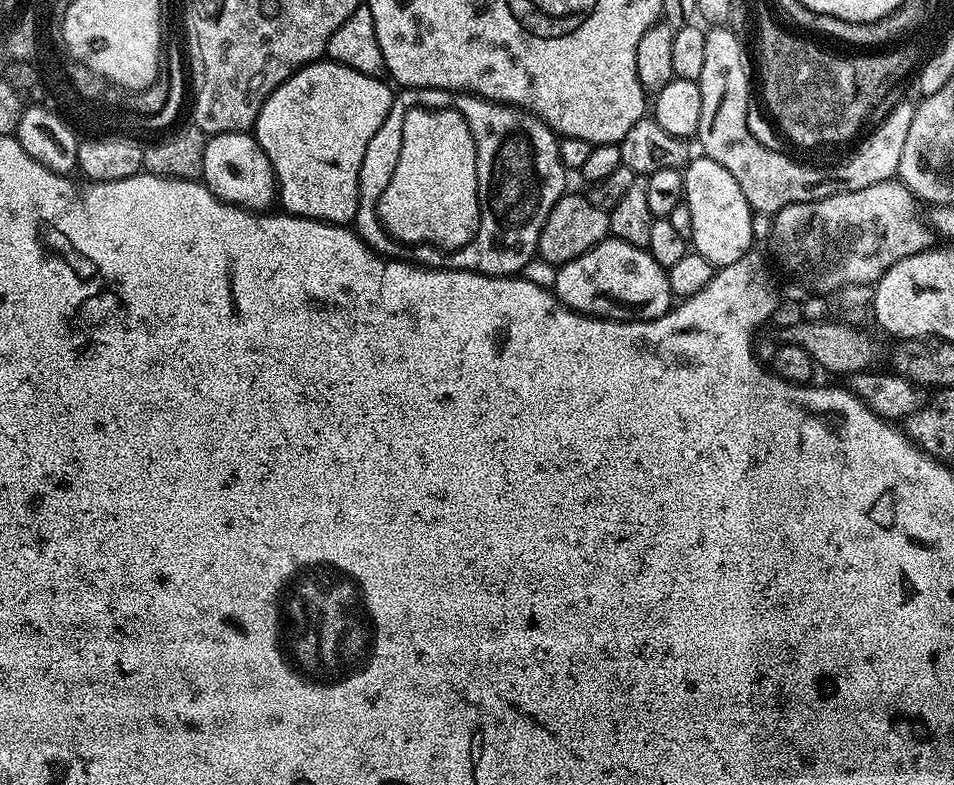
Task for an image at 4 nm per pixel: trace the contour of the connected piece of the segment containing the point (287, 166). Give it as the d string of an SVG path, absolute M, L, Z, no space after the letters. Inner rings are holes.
M324 58L299 68L266 98L256 119L254 135L276 172L278 204L284 207L281 209L285 213L341 226L351 225L355 221L358 210L358 170L362 170L362 157L366 155L366 145L370 138L374 138L378 126L386 122L386 114L390 114L392 105L393 85L384 82L381 77L367 76Z

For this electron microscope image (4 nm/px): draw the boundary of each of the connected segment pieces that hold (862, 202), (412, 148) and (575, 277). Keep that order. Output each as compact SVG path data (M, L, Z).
M899 178L866 186L866 190L854 190L827 196L814 202L791 204L772 216L772 256L812 294L839 293L858 284L875 285L902 258L910 258L919 252L927 252L933 247L934 232L922 219L922 212L916 209L918 200L911 189Z
M411 108L403 116L402 146L390 182L379 196L376 212L384 228L406 246L460 249L476 236L480 221L477 200L477 152L469 124L456 109Z
M605 238L586 254L559 265L556 269L554 295L573 312L595 316L598 320L653 320L665 316L674 304L674 295L666 269L658 262L654 262L647 248L630 246L630 242L622 242L615 238Z

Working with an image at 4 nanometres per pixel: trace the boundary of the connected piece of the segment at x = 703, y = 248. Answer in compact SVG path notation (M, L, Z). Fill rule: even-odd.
M700 154L689 159L684 174L684 203L690 206L690 237L694 252L706 258L717 269L738 262L746 253L753 251L754 239L751 232L752 207L746 202L746 194L734 177L718 166L709 156Z

